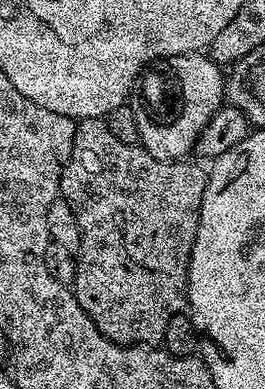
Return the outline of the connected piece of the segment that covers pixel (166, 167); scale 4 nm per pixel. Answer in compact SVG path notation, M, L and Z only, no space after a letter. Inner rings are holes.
M105 119L80 120L77 121L78 129L72 142L72 154L62 171L62 187L60 189L61 199L72 206L72 214L76 214L76 222L80 222L80 238L78 239L78 251L76 263L78 269L74 275L72 291L76 302L96 322L100 334L104 334L112 342L117 344L144 344L147 346L158 346L162 344L164 334L168 330L168 322L172 322L174 316L179 315L187 307L186 287L188 286L188 266L192 258L192 246L196 242L196 230L200 222L200 206L206 189L207 169L201 163L186 164L190 162L175 162L172 160L157 160L148 154L141 143L129 144L120 142L112 130L108 130Z

